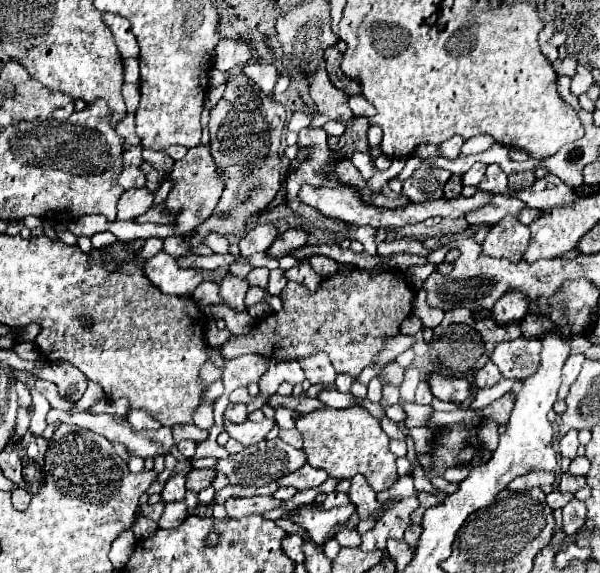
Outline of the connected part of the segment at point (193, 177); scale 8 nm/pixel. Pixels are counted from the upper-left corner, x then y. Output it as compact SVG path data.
M209 146L191 148L183 160L175 162L175 168L171 174L167 174L167 178L171 178L175 182L175 188L169 192L169 196L165 200L165 206L171 212L177 212L175 236L187 236L193 228L197 228L201 222L205 222L213 214L213 210L221 198L221 192L225 188L225 178L219 176L219 168L213 162Z

